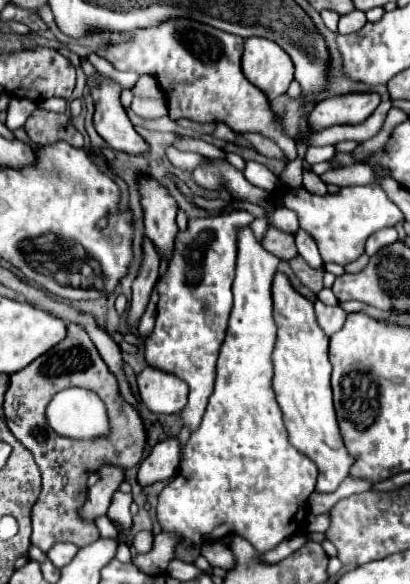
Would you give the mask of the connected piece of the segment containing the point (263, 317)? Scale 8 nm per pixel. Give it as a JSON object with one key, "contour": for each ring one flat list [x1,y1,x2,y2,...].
{"contour":[[249,228,239,232,239,254,237,254,237,276,233,282,235,304,229,318,227,338,221,346,217,360,217,378,213,396,209,398,203,422,197,432,191,434,185,446,185,458,179,472,169,480,169,484,159,494,157,522,161,532,177,536,175,558,193,564,201,554,205,542,219,540,227,534,236,533,248,540,261,554,273,550,281,540,297,534,305,526,307,498,315,490,317,466,301,452,297,452,287,440,287,428,283,424,283,414,275,402,275,392,271,386,273,364,271,352,275,344,275,324,273,324,273,298,271,284,281,260,269,254,253,236]]}

